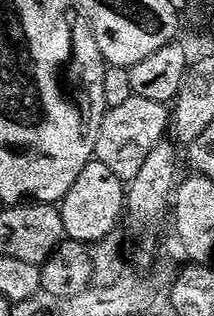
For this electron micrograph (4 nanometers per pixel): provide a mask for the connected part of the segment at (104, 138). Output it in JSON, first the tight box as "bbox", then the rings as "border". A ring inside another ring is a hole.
{"bbox":[95,93,170,180],"border":[[[133,93],[130,100],[107,107],[100,117],[95,161],[106,164],[106,168],[110,168],[110,172],[114,172],[114,176],[121,180],[129,180],[138,172],[150,150],[165,137],[169,126],[170,110],[165,103],[146,100]]]}

